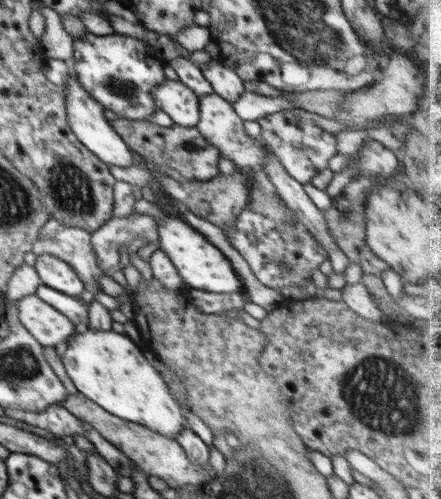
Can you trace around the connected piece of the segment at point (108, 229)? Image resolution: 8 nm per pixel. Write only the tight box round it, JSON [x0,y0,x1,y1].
[90,214,159,275]

